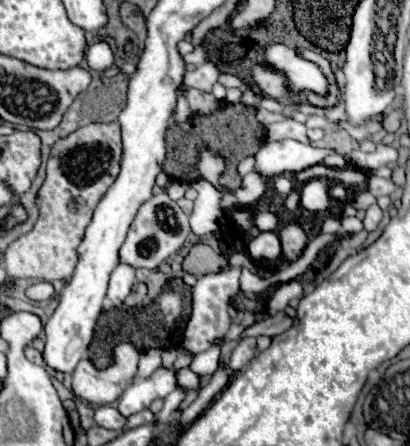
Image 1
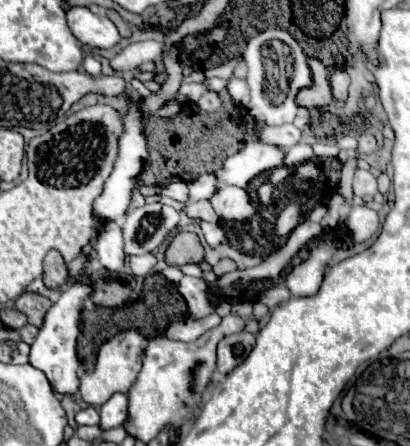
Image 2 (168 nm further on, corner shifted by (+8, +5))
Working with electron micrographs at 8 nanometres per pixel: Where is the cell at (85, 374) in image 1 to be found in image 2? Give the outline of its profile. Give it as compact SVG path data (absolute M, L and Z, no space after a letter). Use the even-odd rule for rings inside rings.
M136 330L120 332L114 338L105 342L99 349L94 372L84 372L80 378L80 396L90 406L102 406L108 402L116 392L128 392L128 388L134 384L140 364L142 364L142 352L148 346L148 338L142 336Z

